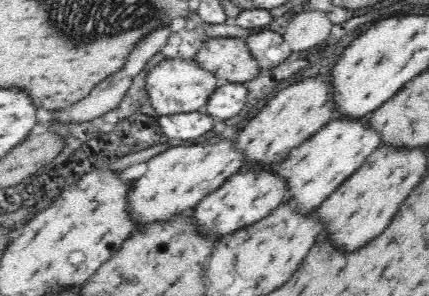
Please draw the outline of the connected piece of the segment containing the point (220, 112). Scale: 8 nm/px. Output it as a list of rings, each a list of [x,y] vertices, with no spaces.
[[[221,83],[209,98],[203,111],[217,120],[236,116],[244,108],[248,89],[242,83]]]

